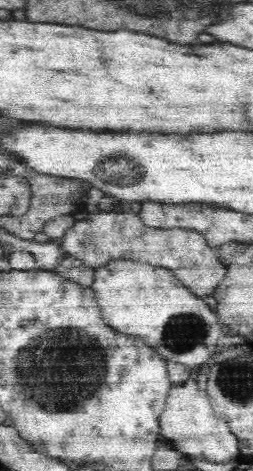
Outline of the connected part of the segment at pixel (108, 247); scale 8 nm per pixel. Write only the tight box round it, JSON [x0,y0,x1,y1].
[58,210,226,297]

